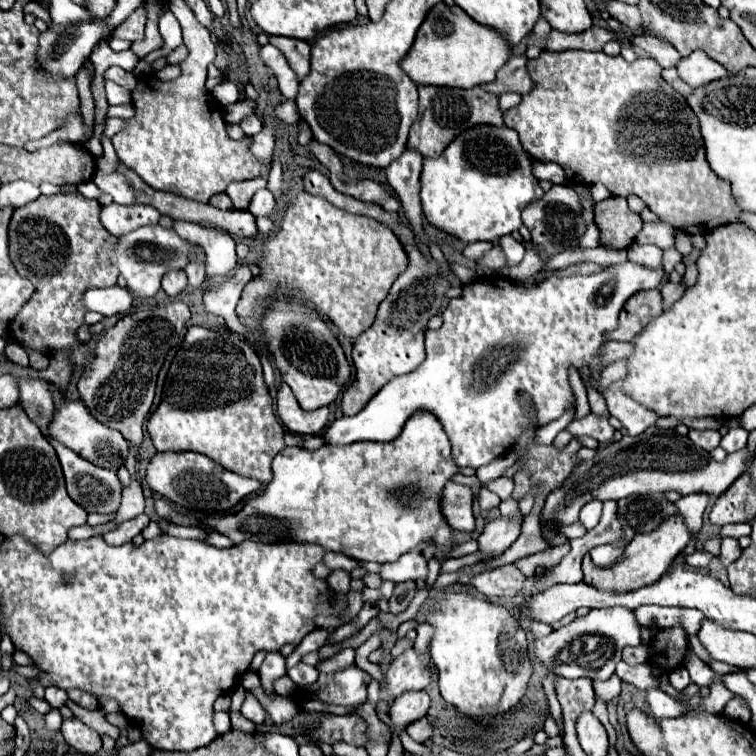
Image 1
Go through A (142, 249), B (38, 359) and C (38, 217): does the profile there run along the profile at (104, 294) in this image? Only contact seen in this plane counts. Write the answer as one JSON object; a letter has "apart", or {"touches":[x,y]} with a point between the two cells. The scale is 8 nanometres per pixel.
{"A":{"touches":[131,293]},"B":"apart","C":{"touches":[92,288]}}

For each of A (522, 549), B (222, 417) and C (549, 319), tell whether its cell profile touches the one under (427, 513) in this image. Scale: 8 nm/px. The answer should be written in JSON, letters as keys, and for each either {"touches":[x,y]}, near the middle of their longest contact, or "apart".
{"A":"apart","B":{"touches":[271,465]},"C":{"touches":[400,432]}}

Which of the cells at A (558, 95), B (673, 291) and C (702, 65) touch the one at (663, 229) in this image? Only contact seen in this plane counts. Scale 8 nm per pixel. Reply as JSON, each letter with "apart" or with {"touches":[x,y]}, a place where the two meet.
{"A":{"touches":[669,224]},"B":"apart","C":"apart"}

